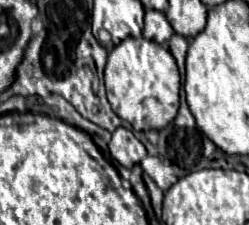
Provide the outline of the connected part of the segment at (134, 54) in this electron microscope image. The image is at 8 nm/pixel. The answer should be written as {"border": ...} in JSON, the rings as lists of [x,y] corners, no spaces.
{"border":[[[126,38],[122,40],[110,54],[104,68],[104,86],[108,102],[116,116],[130,122],[134,130],[160,130],[168,126],[176,118],[178,104],[180,104],[180,74],[174,56],[164,46],[146,40],[146,38]]]}

